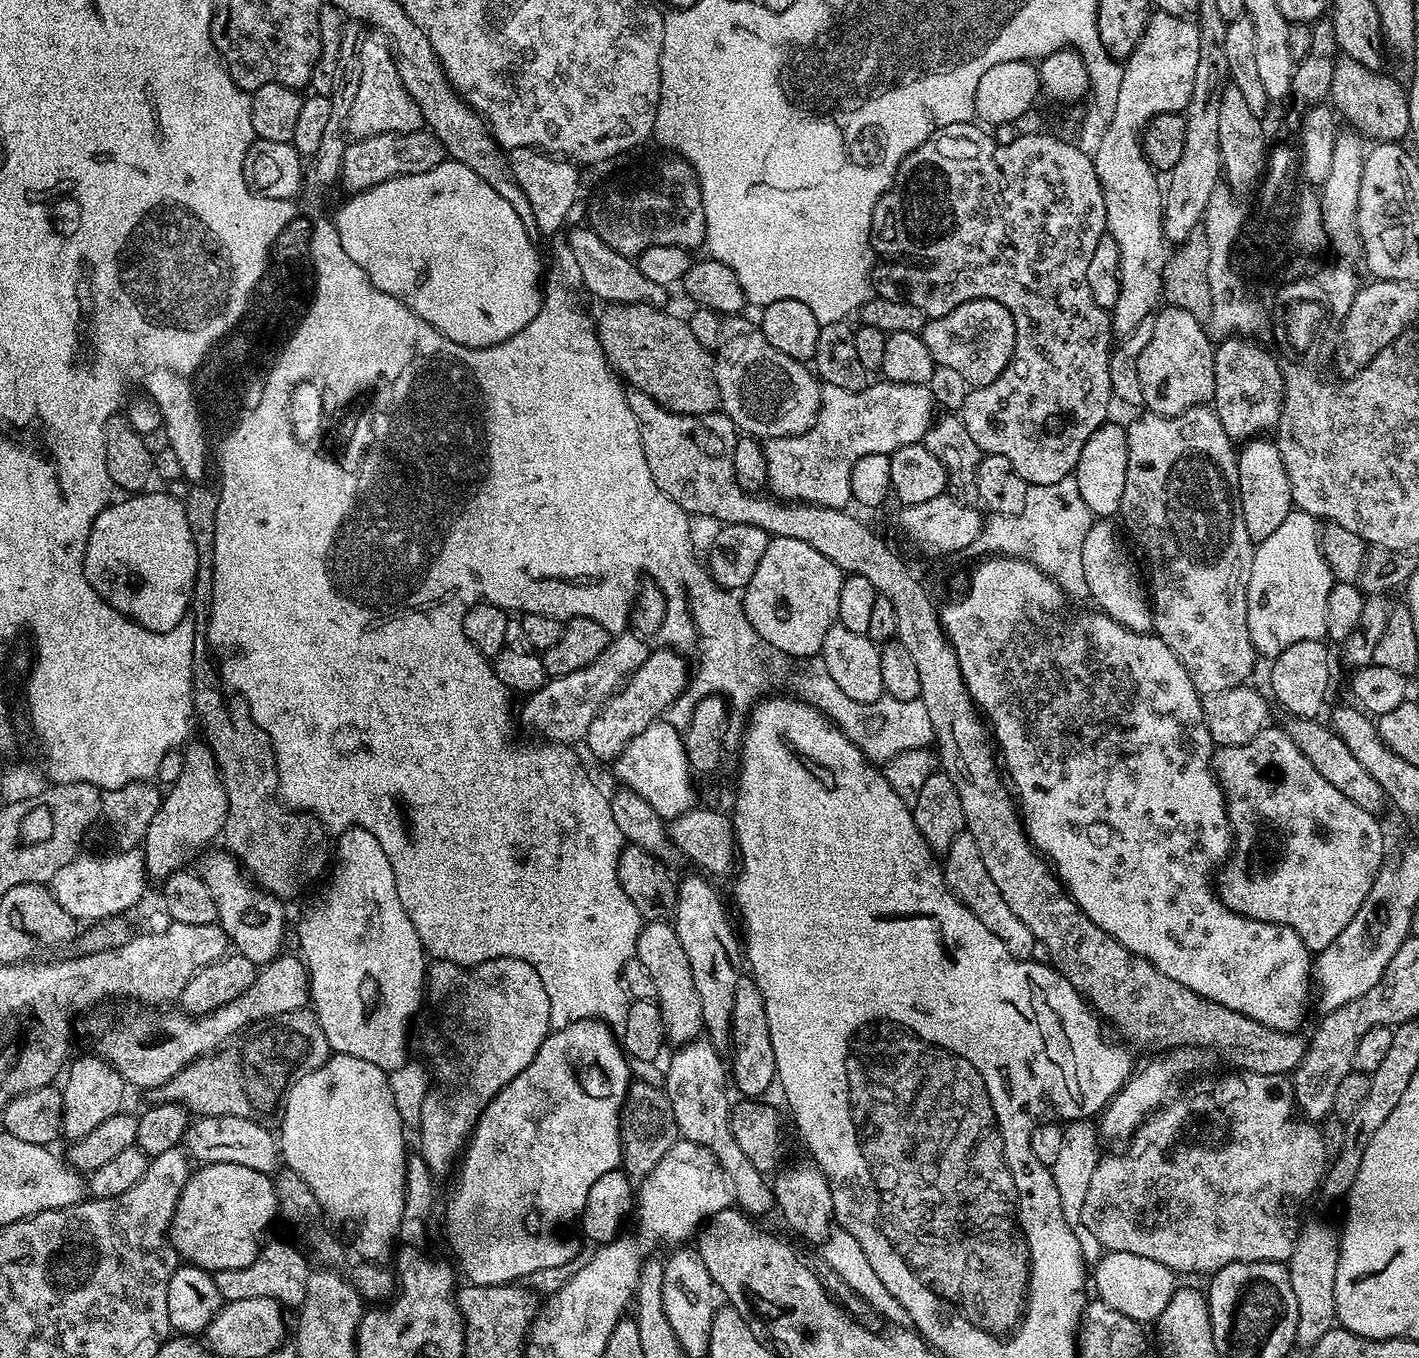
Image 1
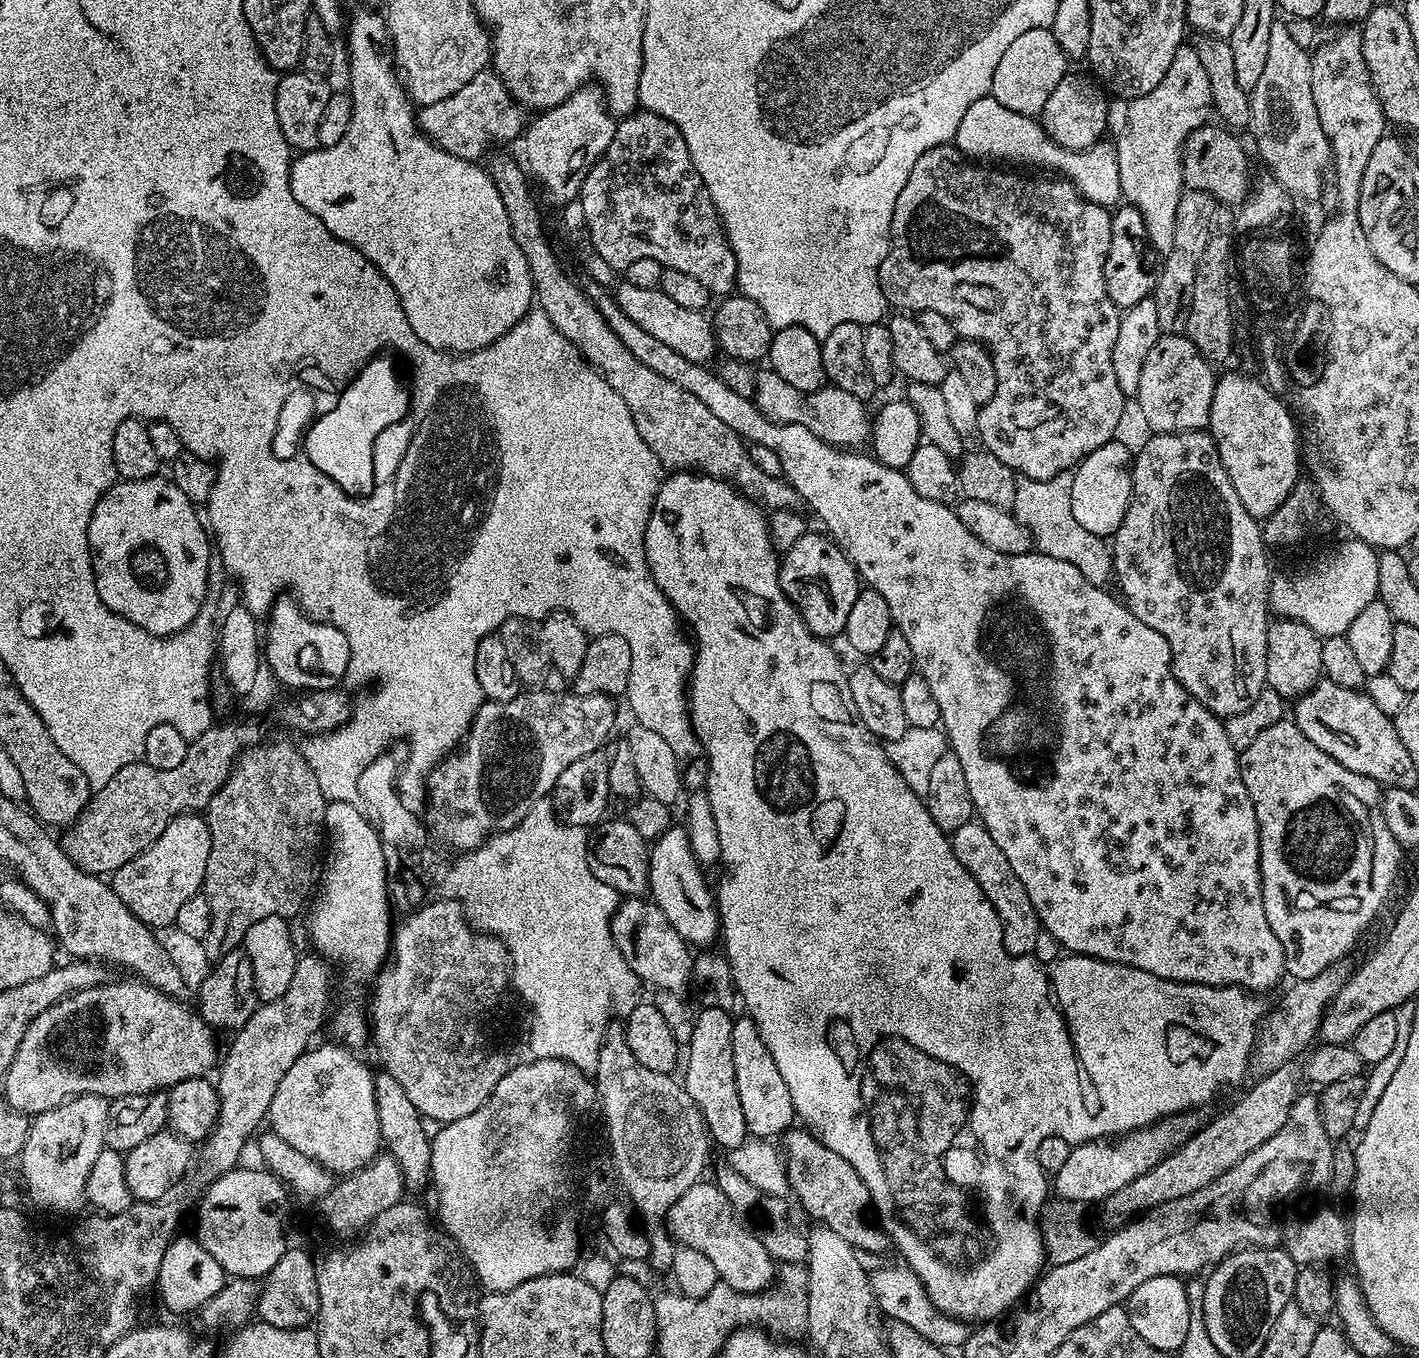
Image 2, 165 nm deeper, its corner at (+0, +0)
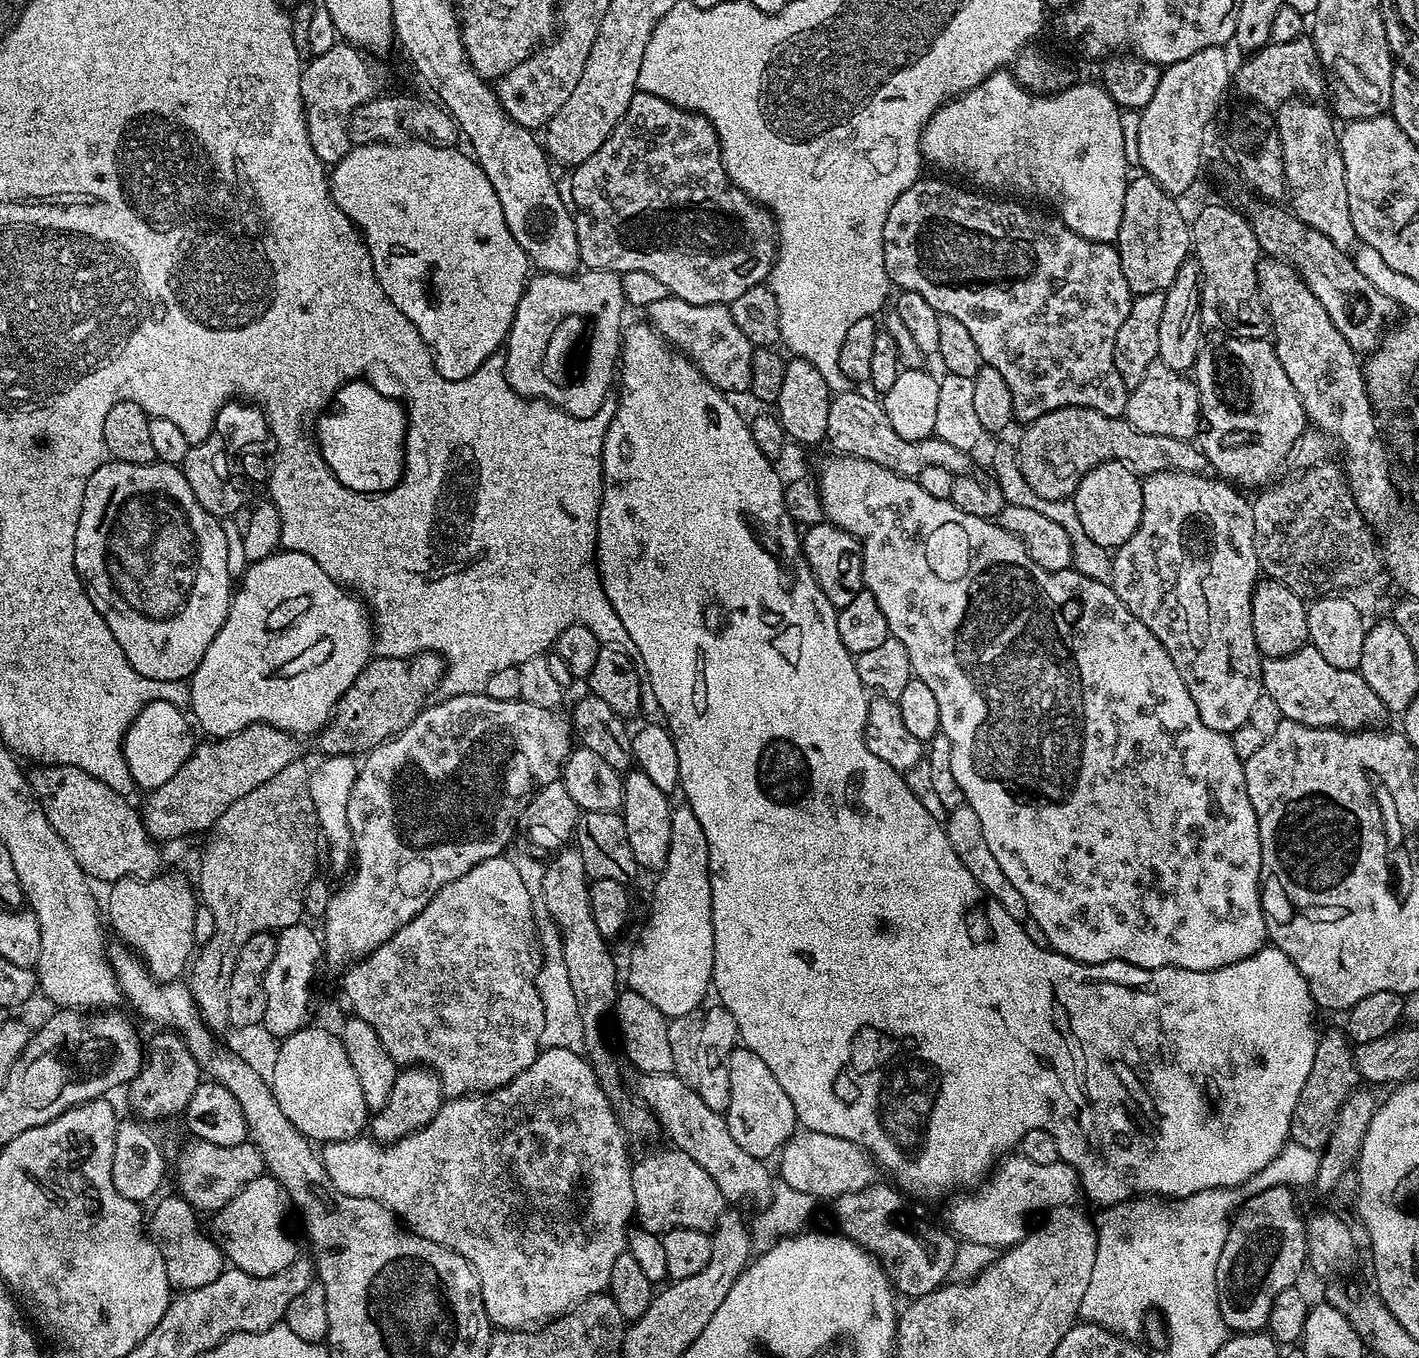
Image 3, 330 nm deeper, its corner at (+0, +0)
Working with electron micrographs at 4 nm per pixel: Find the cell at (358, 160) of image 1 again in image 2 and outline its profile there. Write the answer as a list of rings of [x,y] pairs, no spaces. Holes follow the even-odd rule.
[[[485,70],[474,74],[458,94],[442,98],[442,102],[430,102],[418,112],[418,127],[432,143],[438,145],[446,154],[473,162],[479,161],[484,148],[491,144],[504,144],[521,135],[526,127],[525,109],[513,100],[506,86],[495,72]]]

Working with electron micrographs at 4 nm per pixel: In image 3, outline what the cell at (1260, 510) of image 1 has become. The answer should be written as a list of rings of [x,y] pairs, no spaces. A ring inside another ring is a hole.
[[[1231,334],[1221,335],[1221,340],[1212,340],[1201,347],[1200,352],[1196,356],[1196,366],[1194,369],[1194,383],[1196,389],[1200,391],[1200,419],[1202,421],[1202,440],[1204,436],[1204,444],[1202,443],[1202,451],[1204,457],[1207,458],[1211,471],[1219,474],[1225,481],[1231,482],[1236,486],[1244,486],[1240,484],[1260,484],[1264,486],[1269,483],[1268,480],[1283,465],[1288,458],[1288,451],[1294,446],[1294,442],[1298,442],[1306,431],[1306,417],[1304,407],[1298,398],[1298,390],[1294,390],[1294,385],[1290,383],[1290,378],[1286,378],[1286,370],[1282,370],[1282,362],[1278,362],[1278,354],[1276,353],[1276,345],[1271,339],[1265,338],[1255,340],[1254,338],[1238,338]]]

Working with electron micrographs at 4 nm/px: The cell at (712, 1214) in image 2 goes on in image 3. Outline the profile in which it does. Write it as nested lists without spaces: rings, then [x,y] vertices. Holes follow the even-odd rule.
[[[668,1146],[665,1152],[648,1152],[640,1161],[632,1164],[632,1185],[634,1186],[634,1216],[639,1227],[657,1234],[669,1228],[689,1228],[708,1232],[715,1228],[716,1219],[726,1210],[722,1190],[714,1186],[714,1178],[690,1158],[690,1154],[675,1146]]]

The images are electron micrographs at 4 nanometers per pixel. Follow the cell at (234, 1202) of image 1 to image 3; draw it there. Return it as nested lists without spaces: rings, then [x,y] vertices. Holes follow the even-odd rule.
[[[265,1174],[234,1194],[234,1198],[230,1198],[230,1202],[226,1202],[226,1206],[211,1217],[212,1241],[220,1247],[221,1254],[231,1267],[251,1276],[278,1274],[293,1264],[298,1255],[295,1242],[284,1229],[288,1212],[290,1201],[286,1190],[282,1190],[274,1177]]]

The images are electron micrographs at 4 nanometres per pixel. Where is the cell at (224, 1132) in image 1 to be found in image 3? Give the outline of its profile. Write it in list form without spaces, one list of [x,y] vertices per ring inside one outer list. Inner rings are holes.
[[[544,1048],[540,1055],[536,1057],[536,1061],[530,1066],[526,1066],[526,1070],[522,1070],[522,1074],[518,1074],[510,1082],[506,1082],[500,1088],[492,1088],[488,1092],[474,1092],[471,1096],[458,1096],[455,1098],[445,1099],[440,1105],[438,1114],[434,1114],[434,1118],[424,1128],[419,1128],[414,1134],[410,1134],[406,1138],[402,1138],[393,1144],[379,1144],[377,1140],[369,1138],[367,1135],[361,1134],[354,1140],[330,1140],[327,1141],[319,1149],[318,1155],[320,1161],[324,1163],[324,1170],[328,1173],[328,1181],[338,1190],[342,1190],[342,1194],[350,1194],[354,1198],[374,1198],[374,1202],[382,1202],[382,1206],[391,1208],[394,1215],[399,1218],[411,1231],[416,1232],[422,1238],[430,1238],[430,1242],[438,1242],[442,1246],[446,1246],[450,1250],[454,1250],[454,1254],[462,1254],[462,1258],[466,1258],[466,1262],[470,1262],[470,1266],[475,1270],[476,1277],[480,1280],[482,1286],[482,1302],[486,1306],[486,1314],[488,1315],[488,1323],[500,1330],[528,1330],[533,1326],[543,1325],[549,1320],[555,1320],[557,1316],[563,1316],[569,1312],[575,1304],[581,1304],[587,1296],[601,1295],[607,1289],[610,1282],[610,1269],[614,1267],[614,1261],[618,1259],[618,1254],[626,1251],[628,1242],[628,1234],[630,1225],[634,1220],[636,1207],[634,1206],[634,1186],[632,1185],[632,1164],[628,1160],[628,1144],[624,1141],[626,1137],[626,1128],[616,1117],[616,1112],[612,1109],[609,1093],[604,1091],[604,1087],[600,1085],[600,1080],[596,1077],[596,1071],[592,1069],[592,1065],[581,1053],[571,1052],[565,1048]]]

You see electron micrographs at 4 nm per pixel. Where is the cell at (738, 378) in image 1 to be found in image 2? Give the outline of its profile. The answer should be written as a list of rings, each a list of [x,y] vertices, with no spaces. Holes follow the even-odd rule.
[[[771,370],[765,372],[757,371],[754,376],[754,399],[758,410],[768,420],[773,420],[779,424],[797,424],[798,426],[806,426],[806,430],[810,430],[818,438],[822,438],[827,444],[837,446],[860,446],[860,443],[867,441],[870,436],[870,412],[866,409],[865,401],[854,398],[854,394],[846,394],[846,390],[838,390],[831,386],[819,388],[817,392],[803,392],[802,390],[794,390],[794,386],[790,386],[790,382],[782,382],[782,378],[778,378],[778,374]]]

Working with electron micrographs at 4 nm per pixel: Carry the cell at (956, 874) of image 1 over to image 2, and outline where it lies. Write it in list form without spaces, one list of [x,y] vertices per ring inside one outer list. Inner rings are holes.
[[[973,818],[966,822],[966,826],[958,826],[958,830],[950,833],[950,839],[958,862],[962,862],[962,866],[970,870],[974,882],[982,886],[982,894],[986,894],[990,906],[994,906],[1002,922],[1004,949],[1011,956],[1031,956],[1034,941],[1042,931],[1040,919],[1030,902],[1030,894],[1026,894],[1026,886],[1022,886],[1022,882],[1018,882],[1018,874],[1010,870],[1010,862],[1006,862],[1006,854],[1002,854],[998,842],[990,838],[990,830],[986,830],[979,819]]]

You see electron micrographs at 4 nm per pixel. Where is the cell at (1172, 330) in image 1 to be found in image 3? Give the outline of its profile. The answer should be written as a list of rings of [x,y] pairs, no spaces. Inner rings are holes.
[[[1162,363],[1151,364],[1136,388],[1131,389],[1124,411],[1129,424],[1133,424],[1137,432],[1142,434],[1163,434],[1165,438],[1182,438],[1195,441],[1202,428],[1200,419],[1200,391],[1185,373],[1170,370],[1170,366]]]

